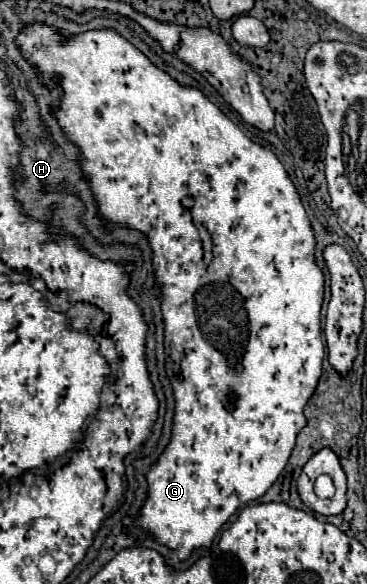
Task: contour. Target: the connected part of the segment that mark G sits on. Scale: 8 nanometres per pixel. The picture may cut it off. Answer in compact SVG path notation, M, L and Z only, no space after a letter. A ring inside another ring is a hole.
M33 24L27 26L25 32L17 38L17 44L21 46L23 56L39 68L39 74L43 76L45 84L53 84L53 76L61 78L63 88L63 100L61 108L57 110L57 118L61 128L67 132L69 140L75 142L83 152L83 172L91 178L91 188L99 206L99 214L109 222L109 226L129 226L137 228L147 234L149 244L153 248L153 266L157 282L163 284L161 294L161 308L163 308L164 334L181 354L181 366L177 378L173 378L173 390L175 390L175 418L173 418L173 438L171 444L161 454L159 462L147 472L149 482L149 494L143 504L141 516L135 522L137 526L153 532L157 542L177 550L177 556L181 560L187 560L191 550L203 546L209 548L213 538L217 536L219 528L235 514L243 504L263 496L273 482L283 472L291 450L295 446L297 432L307 424L303 416L303 408L307 400L313 396L325 346L321 340L321 302L323 302L323 282L325 276L321 268L315 264L315 236L313 228L309 224L309 218L305 214L305 208L301 204L301 198L289 180L283 164L277 160L277 156L271 150L265 150L263 146L251 142L215 104L211 104L197 88L185 88L177 84L171 76L167 76L163 70L155 68L133 44L129 44L125 38L121 38L115 30L91 30L85 34L79 34L75 40L61 38L53 28L47 24ZM197 224L205 226L205 230L213 238L213 260L211 264L205 264L203 256L203 242L199 236Z

